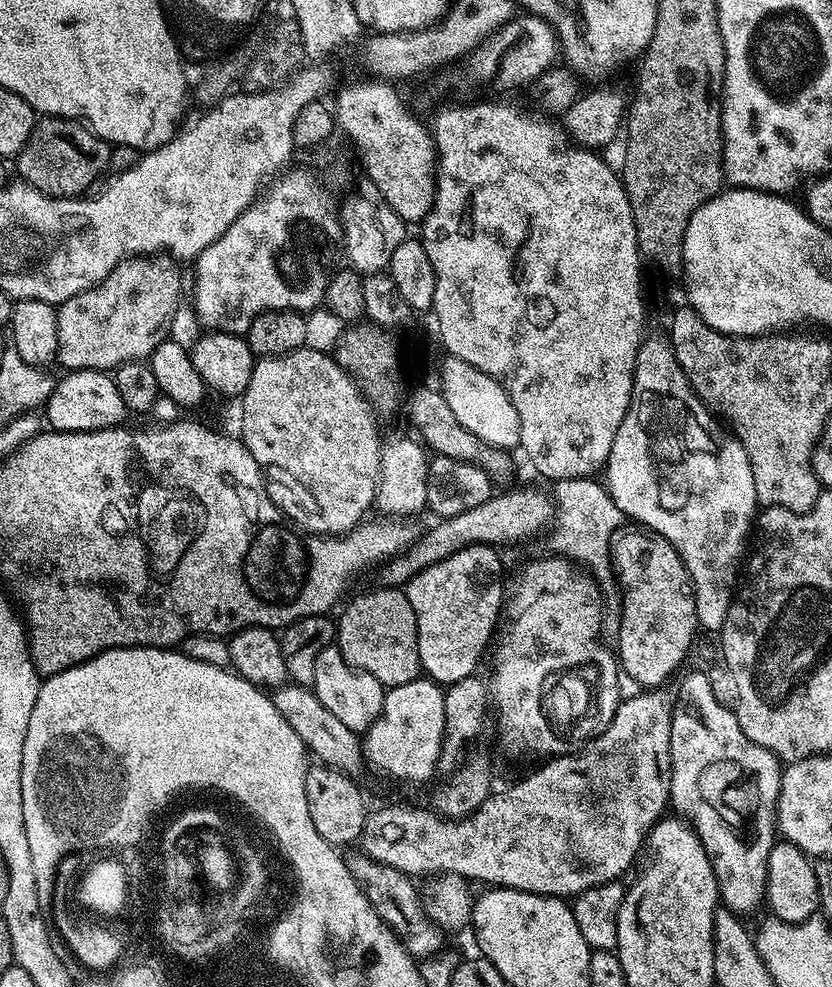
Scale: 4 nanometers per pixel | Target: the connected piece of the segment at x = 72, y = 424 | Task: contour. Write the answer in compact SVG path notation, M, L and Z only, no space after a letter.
M77 368L63 373L64 377L57 379L52 385L52 393L43 405L42 412L48 415L49 429L57 432L88 432L98 428L109 428L121 423L126 416L126 409L122 398L118 394L115 379L107 371L95 368Z

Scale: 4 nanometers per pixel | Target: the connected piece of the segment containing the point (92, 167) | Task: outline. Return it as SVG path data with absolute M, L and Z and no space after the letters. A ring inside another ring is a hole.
M44 116L37 119L24 149L15 157L14 164L20 171L19 179L47 196L80 198L109 167L110 145L97 136L91 127L63 116Z

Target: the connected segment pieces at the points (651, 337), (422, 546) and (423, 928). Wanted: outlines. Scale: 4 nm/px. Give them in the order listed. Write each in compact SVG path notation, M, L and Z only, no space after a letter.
M649 331L641 339L640 349L636 355L630 406L626 410L626 418L622 418L622 426L618 426L618 434L614 434L614 446L610 446L610 454L608 455L606 465L606 473L608 472L606 487L614 498L618 510L622 510L629 521L637 520L640 523L637 525L643 526L649 532L655 532L657 536L666 538L670 542L670 546L674 546L674 550L682 558L682 562L688 571L688 576L692 580L692 597L696 607L696 623L703 631L705 628L706 631L716 634L719 633L720 627L726 622L726 610L732 605L732 597L737 591L738 577L742 572L742 561L746 556L746 551L744 552L744 539L747 536L749 539L750 533L754 528L754 521L758 515L756 491L754 490L754 470L750 466L750 458L746 458L746 450L741 446L739 440L725 431L721 421L714 418L710 409L696 397L695 390L690 386L690 382L686 378L678 358L674 354L671 339L665 333L663 336L660 332L651 332Z
M514 490L500 494L495 493L490 499L466 510L464 514L443 517L436 522L428 532L424 533L412 545L408 545L385 563L383 580L390 586L402 586L408 583L422 569L428 568L434 562L449 557L450 554L464 549L467 545L487 544L501 546L506 542L530 536L536 533L545 523L551 521L554 505L551 497L544 491Z
M348 850L343 853L346 870L350 870L352 877L358 882L358 886L366 894L370 906L382 918L382 922L395 932L396 937L404 943L406 949L413 958L432 956L442 948L440 936L441 929L437 928L429 918L422 896L416 893L413 877L402 870L394 870L394 866L386 866L370 854L362 850Z

